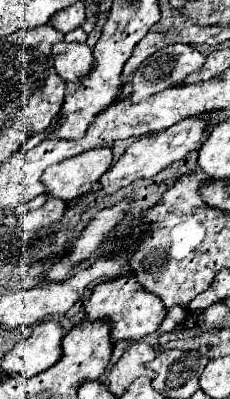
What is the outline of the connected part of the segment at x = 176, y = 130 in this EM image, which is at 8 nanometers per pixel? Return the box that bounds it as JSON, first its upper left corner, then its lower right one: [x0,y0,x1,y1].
[99,116,209,196]

